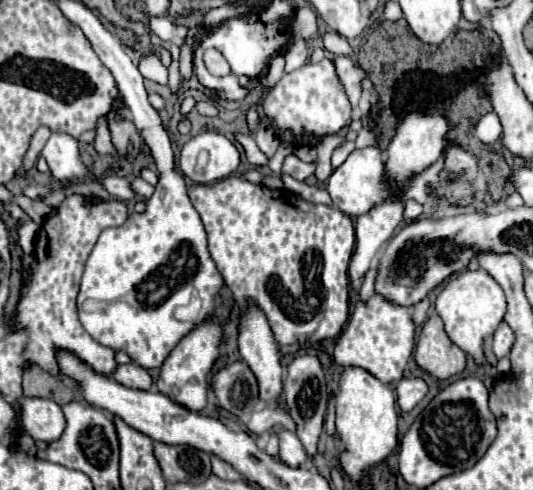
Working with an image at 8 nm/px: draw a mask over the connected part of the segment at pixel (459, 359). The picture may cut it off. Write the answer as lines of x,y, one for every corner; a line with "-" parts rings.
431,315
419,333
415,345
417,365
437,379
449,379
465,369
465,353
453,345
443,331
443,321
437,315

